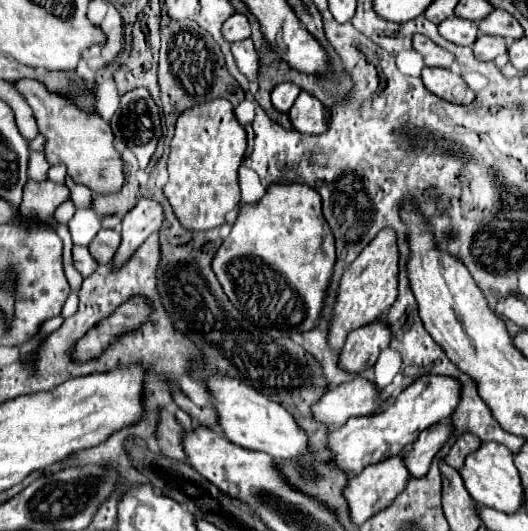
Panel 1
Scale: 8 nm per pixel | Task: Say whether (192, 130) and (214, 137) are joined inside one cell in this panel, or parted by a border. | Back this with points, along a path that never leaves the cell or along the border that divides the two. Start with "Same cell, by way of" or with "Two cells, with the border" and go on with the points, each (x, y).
Same cell, by way of (199, 127), (207, 123)

